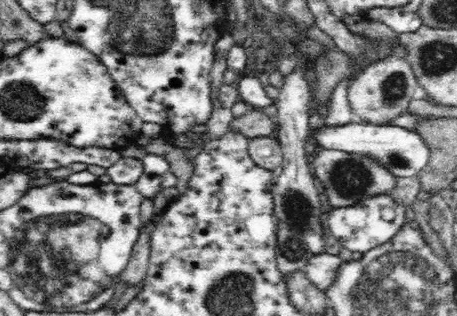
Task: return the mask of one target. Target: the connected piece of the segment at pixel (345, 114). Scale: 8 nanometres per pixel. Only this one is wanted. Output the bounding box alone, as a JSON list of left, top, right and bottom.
[325,74,360,127]

